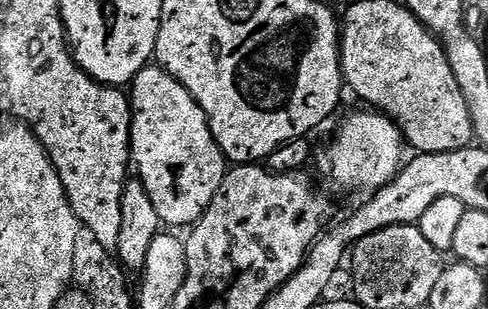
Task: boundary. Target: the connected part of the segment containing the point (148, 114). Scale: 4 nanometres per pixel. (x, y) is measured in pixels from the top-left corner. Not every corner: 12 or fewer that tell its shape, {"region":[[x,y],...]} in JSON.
{"region":[[159,64],[130,82],[131,160],[161,222],[192,227],[226,158]]}

